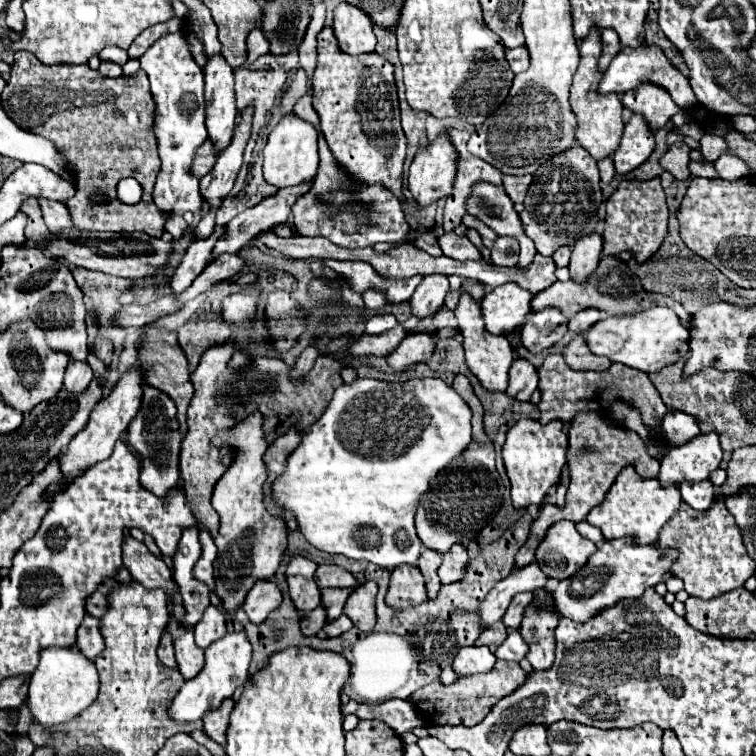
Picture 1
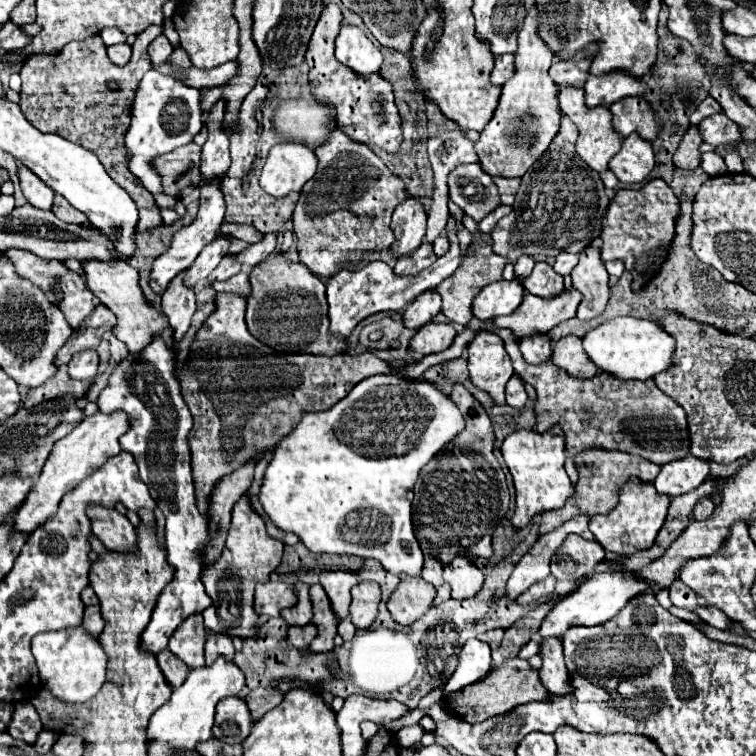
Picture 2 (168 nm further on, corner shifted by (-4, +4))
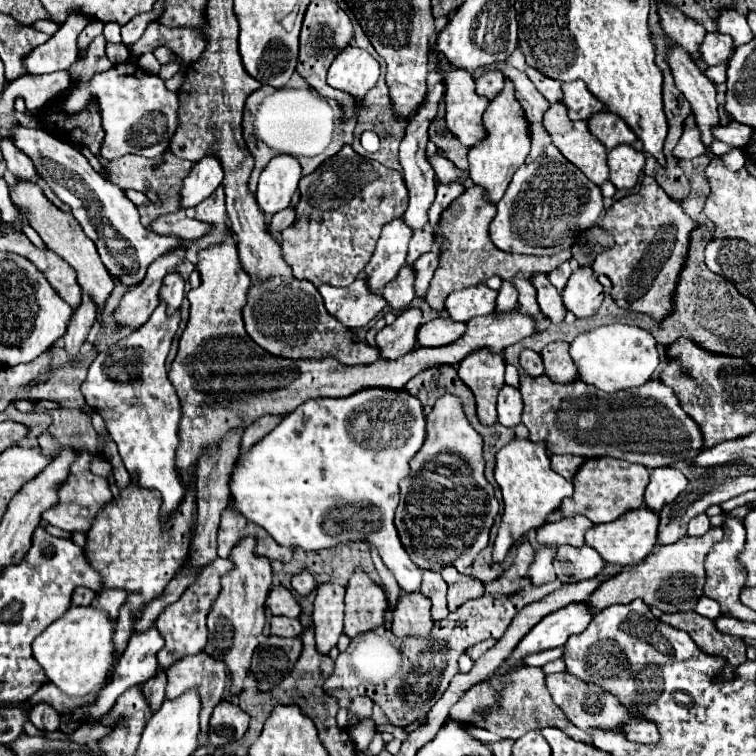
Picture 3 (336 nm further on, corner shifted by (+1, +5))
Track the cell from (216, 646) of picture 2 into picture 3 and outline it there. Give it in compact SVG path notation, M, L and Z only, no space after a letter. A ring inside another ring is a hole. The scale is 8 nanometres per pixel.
M198 653L194 657L182 659L178 661L178 665L172 665L170 669L166 669L168 675L168 687L166 687L166 697L178 697L178 693L184 693L186 689L190 689L190 685L202 685L202 737L208 731L208 719L210 713L214 709L214 705L218 705L218 701L222 701L222 691L224 691L224 683L226 683L226 665L220 659L210 657L208 653Z

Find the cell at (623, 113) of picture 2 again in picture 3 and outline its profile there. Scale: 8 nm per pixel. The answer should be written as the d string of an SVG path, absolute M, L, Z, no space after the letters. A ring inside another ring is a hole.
M600 111L594 117L590 117L588 125L590 125L590 131L594 133L594 137L606 145L606 149L612 149L622 143L626 143L626 145L638 143L636 133L626 125L626 121L622 121L620 115Z

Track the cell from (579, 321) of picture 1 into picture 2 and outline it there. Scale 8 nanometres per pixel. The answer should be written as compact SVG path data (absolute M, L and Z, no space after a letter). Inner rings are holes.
M585 248L579 254L579 264L571 272L571 280L573 288L583 294L583 300L577 308L577 318L597 318L605 310L609 300L609 274L597 248Z

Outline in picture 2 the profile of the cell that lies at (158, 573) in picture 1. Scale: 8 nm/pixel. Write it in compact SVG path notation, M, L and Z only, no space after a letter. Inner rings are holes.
M89 506L87 518L91 518L93 534L105 544L107 550L133 552L137 544L137 534L133 524L115 508Z

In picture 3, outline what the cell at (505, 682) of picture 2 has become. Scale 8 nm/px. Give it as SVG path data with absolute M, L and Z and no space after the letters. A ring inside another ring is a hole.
M518 665L518 667L510 669L508 673L496 673L496 677L474 685L470 691L464 693L464 697L456 705L452 705L450 717L456 717L460 721L470 721L498 737L518 739L522 733L532 731L532 729L558 727L576 741L592 743L590 735L586 731L578 729L572 721L568 721L566 715L562 713L562 709L558 709L558 705L554 705L548 689L544 685L544 673L540 667Z

